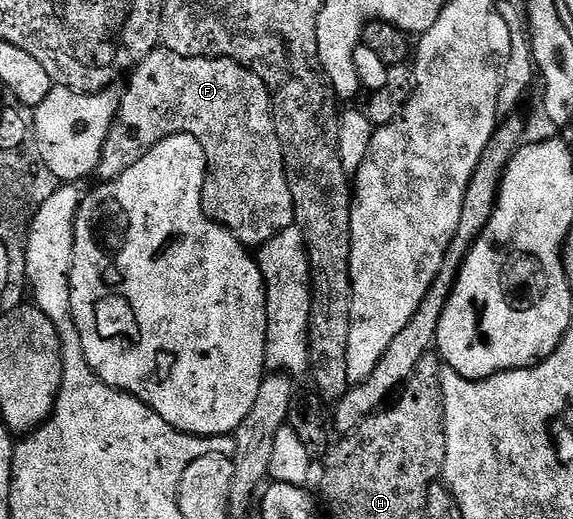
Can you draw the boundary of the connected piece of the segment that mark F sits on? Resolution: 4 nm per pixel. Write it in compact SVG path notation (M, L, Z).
M166 50L150 53L128 77L125 97L102 147L96 175L101 175L108 182L119 180L156 144L180 132L191 134L205 148L208 175L205 177L205 187L201 189L201 207L210 220L217 221L246 246L264 246L280 232L294 227L291 190L285 177L284 158L273 123L269 89L249 68L233 60L180 57Z

